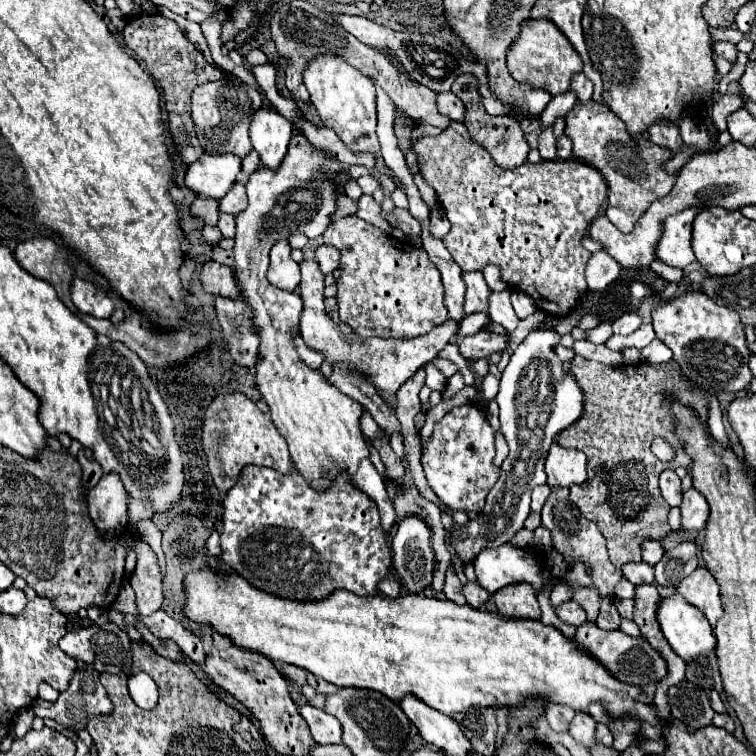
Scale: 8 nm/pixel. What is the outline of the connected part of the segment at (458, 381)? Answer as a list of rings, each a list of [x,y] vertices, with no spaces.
[[[462,373],[452,375],[452,377],[448,379],[448,389],[442,393],[442,399],[450,399],[450,397],[456,395],[462,387],[464,387],[464,377],[462,377]]]

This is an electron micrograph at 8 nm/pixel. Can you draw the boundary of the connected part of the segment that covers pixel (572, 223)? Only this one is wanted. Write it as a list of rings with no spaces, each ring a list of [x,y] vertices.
[[[452,121],[448,131],[436,137],[416,139],[414,149],[422,177],[436,189],[438,203],[452,223],[444,245],[462,271],[482,271],[488,263],[494,263],[502,269],[504,283],[530,295],[540,311],[552,317],[568,315],[588,289],[584,269],[590,251],[582,247],[582,239],[608,195],[606,179],[598,169],[578,159],[544,161],[538,165],[522,163],[516,169],[500,169],[490,153],[472,141],[466,127],[458,121]]]

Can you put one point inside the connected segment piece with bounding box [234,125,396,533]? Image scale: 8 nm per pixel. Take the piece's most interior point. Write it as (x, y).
(320, 425)

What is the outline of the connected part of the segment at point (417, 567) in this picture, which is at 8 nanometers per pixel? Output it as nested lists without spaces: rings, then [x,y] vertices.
[[[406,517],[398,523],[392,539],[394,571],[404,587],[416,595],[432,583],[434,551],[430,537],[430,529],[420,517]]]

